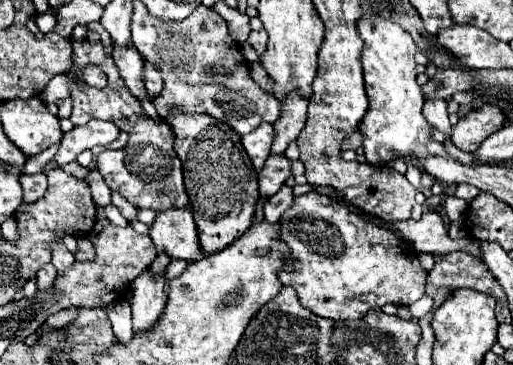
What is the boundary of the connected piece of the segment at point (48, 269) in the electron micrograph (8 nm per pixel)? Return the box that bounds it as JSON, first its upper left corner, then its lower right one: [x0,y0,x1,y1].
[36,263,56,291]

